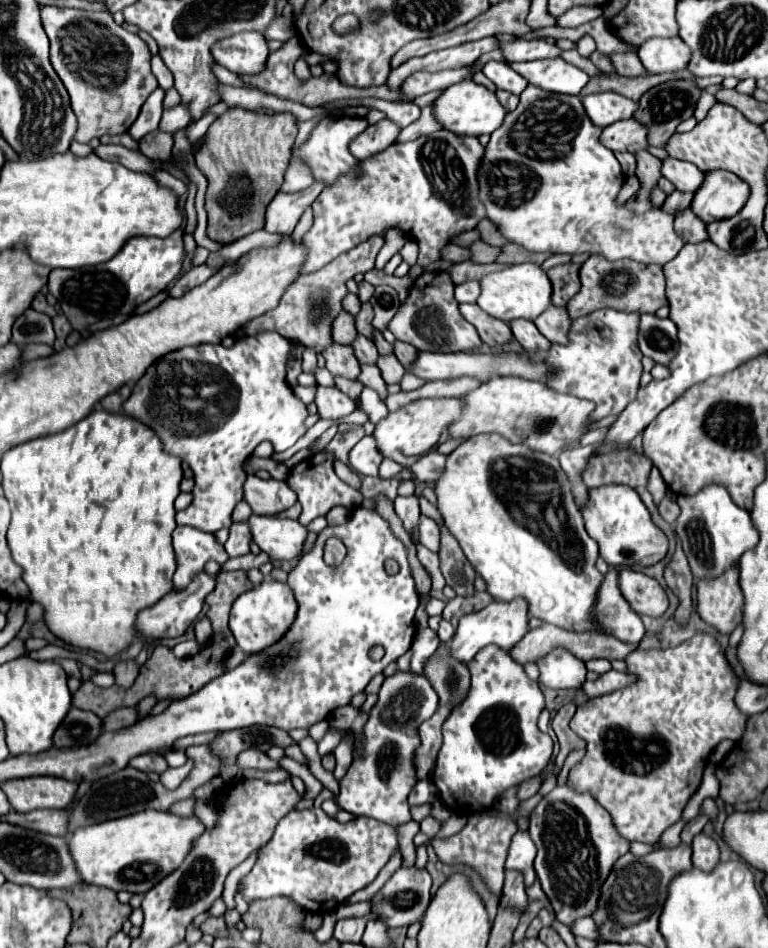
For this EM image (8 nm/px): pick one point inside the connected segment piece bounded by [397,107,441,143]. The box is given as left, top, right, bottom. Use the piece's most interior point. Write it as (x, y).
(427, 125)

